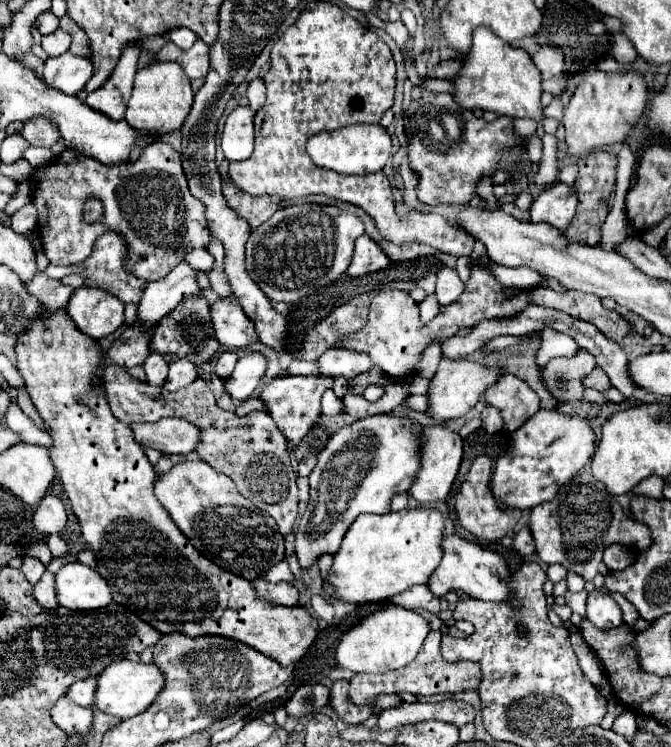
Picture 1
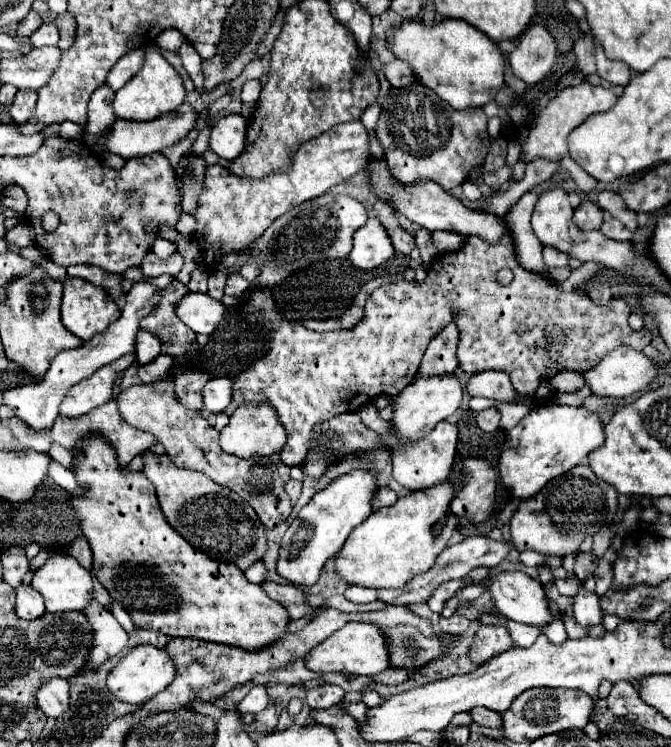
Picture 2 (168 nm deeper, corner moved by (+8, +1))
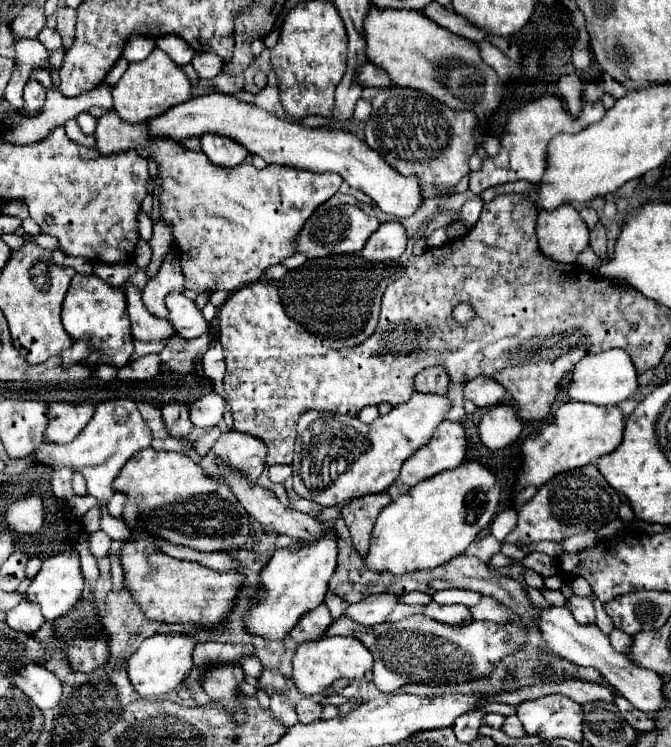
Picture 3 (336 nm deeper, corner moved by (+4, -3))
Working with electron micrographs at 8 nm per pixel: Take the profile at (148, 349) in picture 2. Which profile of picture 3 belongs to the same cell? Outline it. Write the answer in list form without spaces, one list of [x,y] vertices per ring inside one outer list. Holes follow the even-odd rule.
[[[127,283],[125,289],[127,295],[127,313],[131,319],[131,333],[137,341],[143,343],[163,343],[169,339],[169,335],[175,335],[173,327],[167,327],[169,323],[165,319],[155,319],[141,301],[141,291]]]

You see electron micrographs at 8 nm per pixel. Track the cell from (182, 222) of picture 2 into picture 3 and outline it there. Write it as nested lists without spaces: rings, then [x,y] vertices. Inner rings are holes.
[[[157,221],[153,225],[153,239],[151,239],[151,249],[153,249],[153,257],[149,267],[145,269],[147,279],[155,277],[155,273],[159,271],[159,265],[163,263],[163,259],[167,257],[167,253],[171,249],[175,249],[175,237],[173,237],[173,225],[165,223],[165,221]]]

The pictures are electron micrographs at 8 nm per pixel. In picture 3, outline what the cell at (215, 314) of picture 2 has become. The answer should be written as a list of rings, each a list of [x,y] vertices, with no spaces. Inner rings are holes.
[[[171,293],[165,299],[169,309],[169,319],[177,335],[185,339],[193,339],[203,335],[209,329],[207,319],[203,317],[203,311],[197,309],[197,305],[187,299],[183,293]]]

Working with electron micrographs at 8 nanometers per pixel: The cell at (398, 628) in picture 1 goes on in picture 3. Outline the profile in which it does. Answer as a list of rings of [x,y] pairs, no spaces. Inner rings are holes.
[[[331,637],[321,641],[305,641],[293,657],[293,683],[305,695],[323,693],[335,679],[361,679],[373,669],[371,651],[353,637]]]

